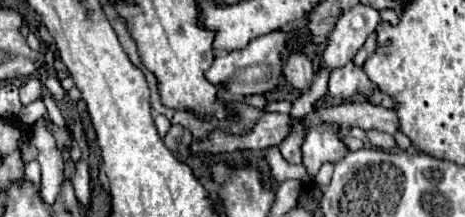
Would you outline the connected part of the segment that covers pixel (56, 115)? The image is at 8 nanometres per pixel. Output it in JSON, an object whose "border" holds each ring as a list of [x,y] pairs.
{"border":[[[49,96],[43,97],[43,102],[47,108],[47,114],[49,119],[56,125],[63,127],[66,126],[66,121],[64,120],[62,113],[56,103]]]}

